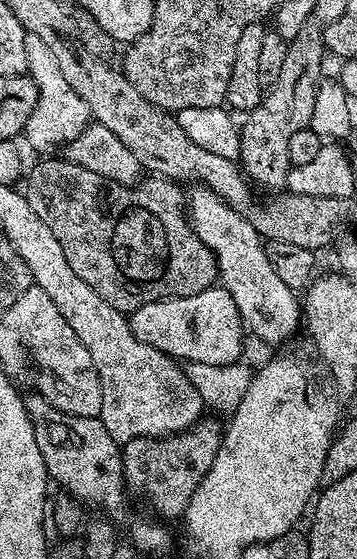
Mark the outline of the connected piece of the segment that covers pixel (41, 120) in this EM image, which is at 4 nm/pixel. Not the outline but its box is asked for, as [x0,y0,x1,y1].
[22,33,90,155]

